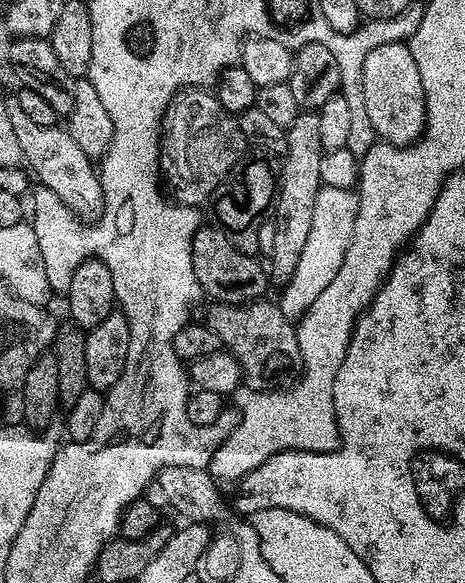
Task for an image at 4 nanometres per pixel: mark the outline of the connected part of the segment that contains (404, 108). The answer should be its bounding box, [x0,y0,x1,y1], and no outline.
[361,42,427,146]

